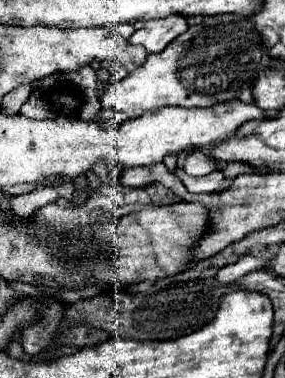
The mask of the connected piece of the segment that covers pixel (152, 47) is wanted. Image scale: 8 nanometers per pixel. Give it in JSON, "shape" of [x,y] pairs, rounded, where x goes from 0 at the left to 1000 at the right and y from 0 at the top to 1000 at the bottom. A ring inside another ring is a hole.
{"shape":[[[586,45],[586,50],[544,50],[516,56],[509,71],[481,77],[460,98],[453,114],[467,119],[502,119],[523,146],[565,140],[621,93],[635,93],[656,77],[649,45]]]}

